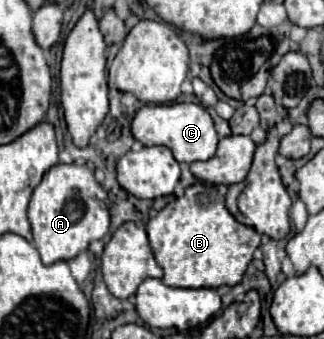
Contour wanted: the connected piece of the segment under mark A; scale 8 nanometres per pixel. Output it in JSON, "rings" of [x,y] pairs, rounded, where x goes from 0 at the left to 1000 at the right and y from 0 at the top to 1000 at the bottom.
{"rings":[[[179,481],[105,558],[86,605],[86,646],[105,687],[105,723],[130,752],[130,776],[160,782],[173,770],[216,770],[241,746],[265,740],[284,711],[315,705],[333,687],[333,581],[272,487],[241,493],[228,481]]]}

